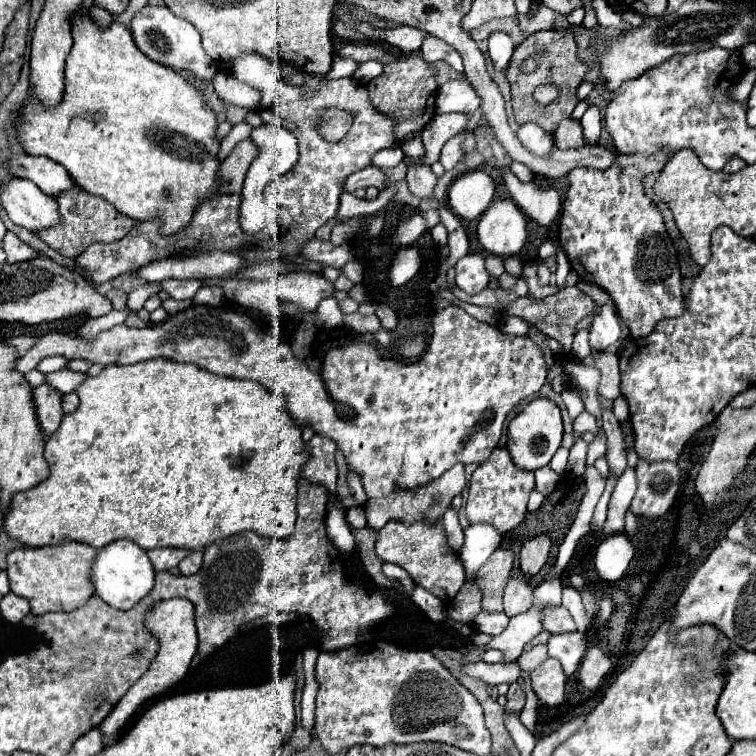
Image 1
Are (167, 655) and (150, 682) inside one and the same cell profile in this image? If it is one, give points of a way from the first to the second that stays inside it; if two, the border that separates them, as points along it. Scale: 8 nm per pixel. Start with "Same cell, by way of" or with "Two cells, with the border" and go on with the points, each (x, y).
Same cell, by way of (150, 681)

